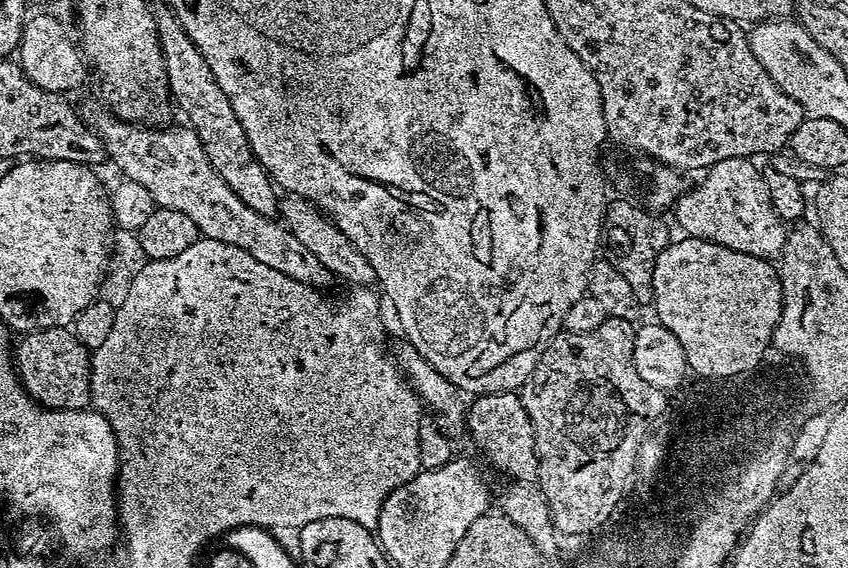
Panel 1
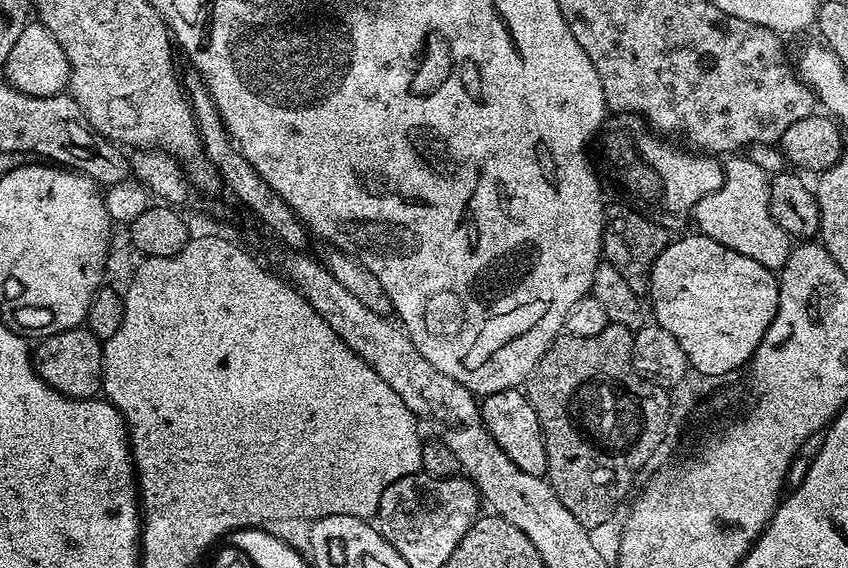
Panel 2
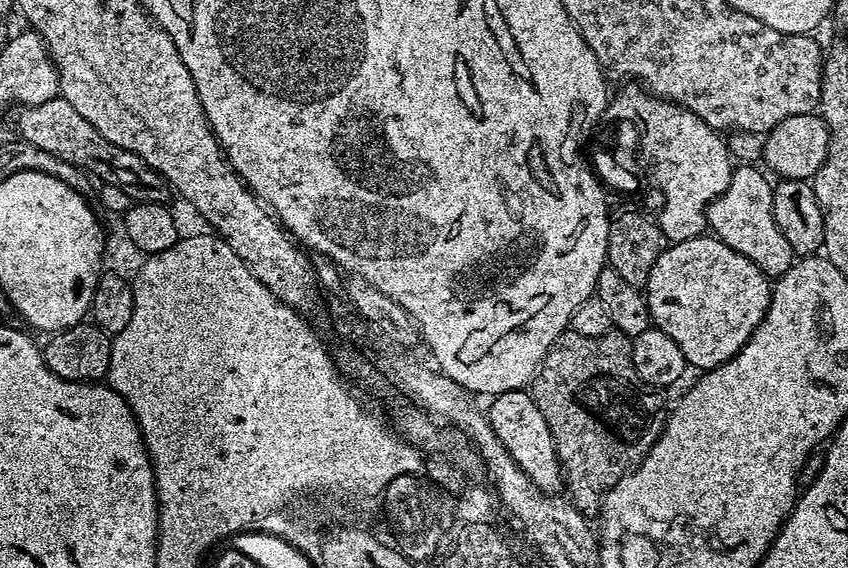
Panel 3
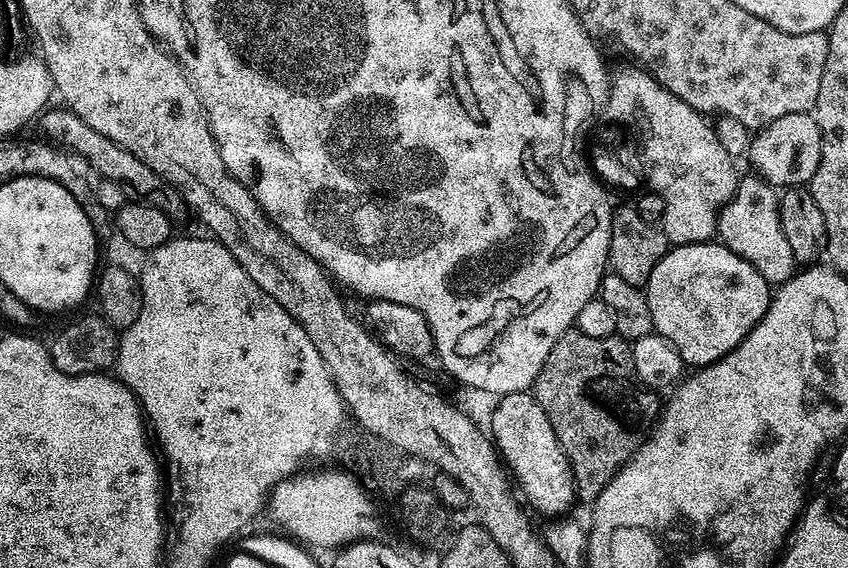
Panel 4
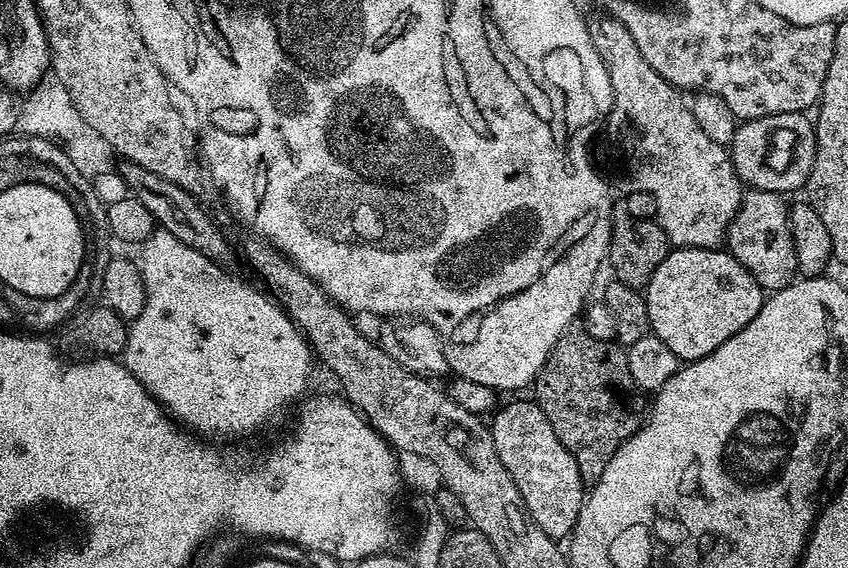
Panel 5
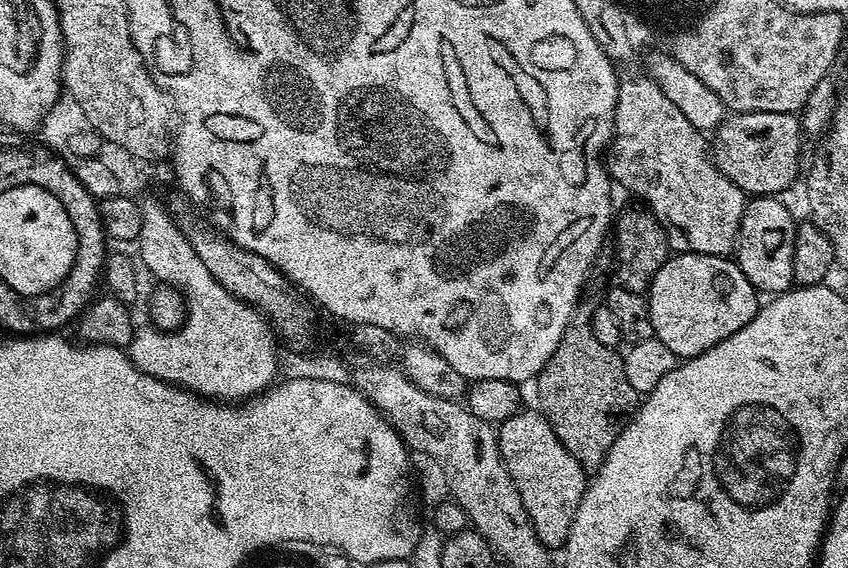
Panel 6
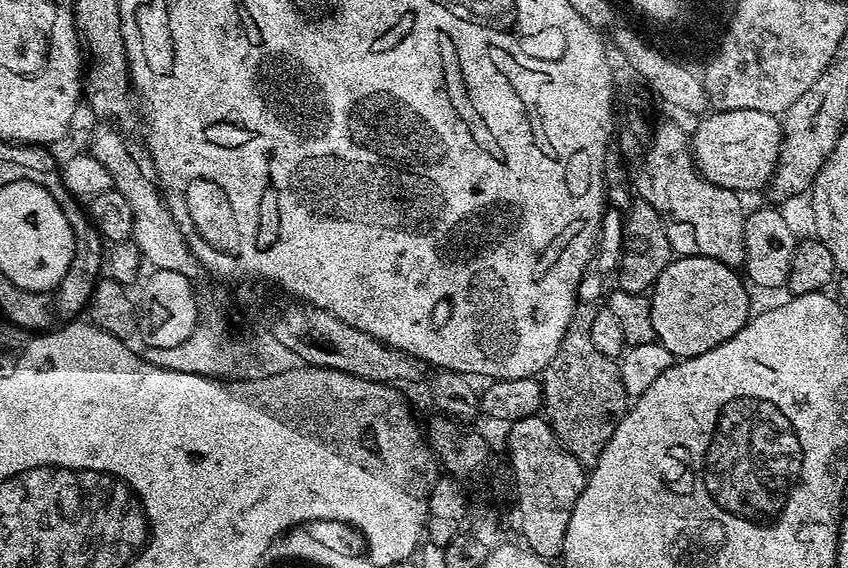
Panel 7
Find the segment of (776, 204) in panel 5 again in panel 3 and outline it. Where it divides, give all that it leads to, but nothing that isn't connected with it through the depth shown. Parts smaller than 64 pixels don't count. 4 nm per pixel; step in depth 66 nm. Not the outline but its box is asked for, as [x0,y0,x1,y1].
[708,163,794,278]

